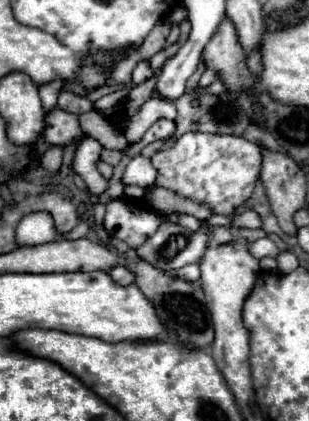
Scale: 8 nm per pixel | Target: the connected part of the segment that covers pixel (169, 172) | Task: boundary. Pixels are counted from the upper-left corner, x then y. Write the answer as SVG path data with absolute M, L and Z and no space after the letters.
M187 132L177 138L173 148L153 154L151 162L157 170L155 186L173 190L183 198L207 206L215 214L229 216L253 194L255 182L259 178L261 148L239 136Z

